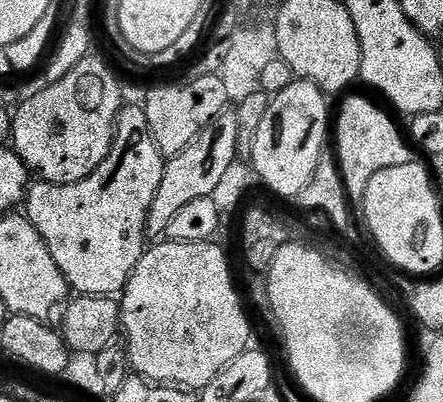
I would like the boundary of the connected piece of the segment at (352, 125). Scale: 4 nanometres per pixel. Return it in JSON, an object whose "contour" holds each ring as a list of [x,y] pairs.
{"contour":[[[347,94],[341,100],[342,108],[339,111],[337,108],[336,111],[336,131],[338,127],[336,158],[339,167],[342,168],[342,180],[346,186],[347,196],[351,200],[361,201],[368,189],[368,181],[372,181],[376,173],[392,169],[396,165],[415,162],[416,151],[408,142],[403,128],[401,131],[394,124],[395,116],[389,110],[381,111],[372,100],[354,94]]]}

